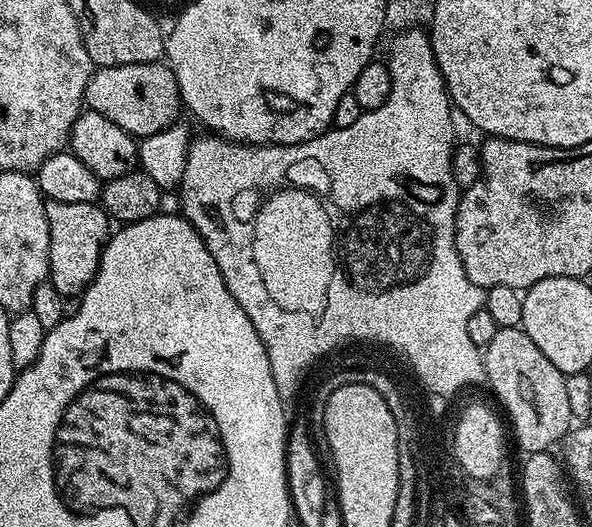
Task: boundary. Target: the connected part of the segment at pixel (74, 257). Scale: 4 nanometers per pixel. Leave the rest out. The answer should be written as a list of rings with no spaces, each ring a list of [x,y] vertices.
[[[47,200],[44,204],[46,209],[46,221],[50,225],[50,253],[48,254],[48,278],[47,282],[58,289],[66,297],[79,297],[84,290],[92,284],[92,278],[96,276],[96,270],[100,264],[100,258],[104,247],[108,244],[110,230],[110,216],[99,202],[83,203],[82,201],[54,201]]]

